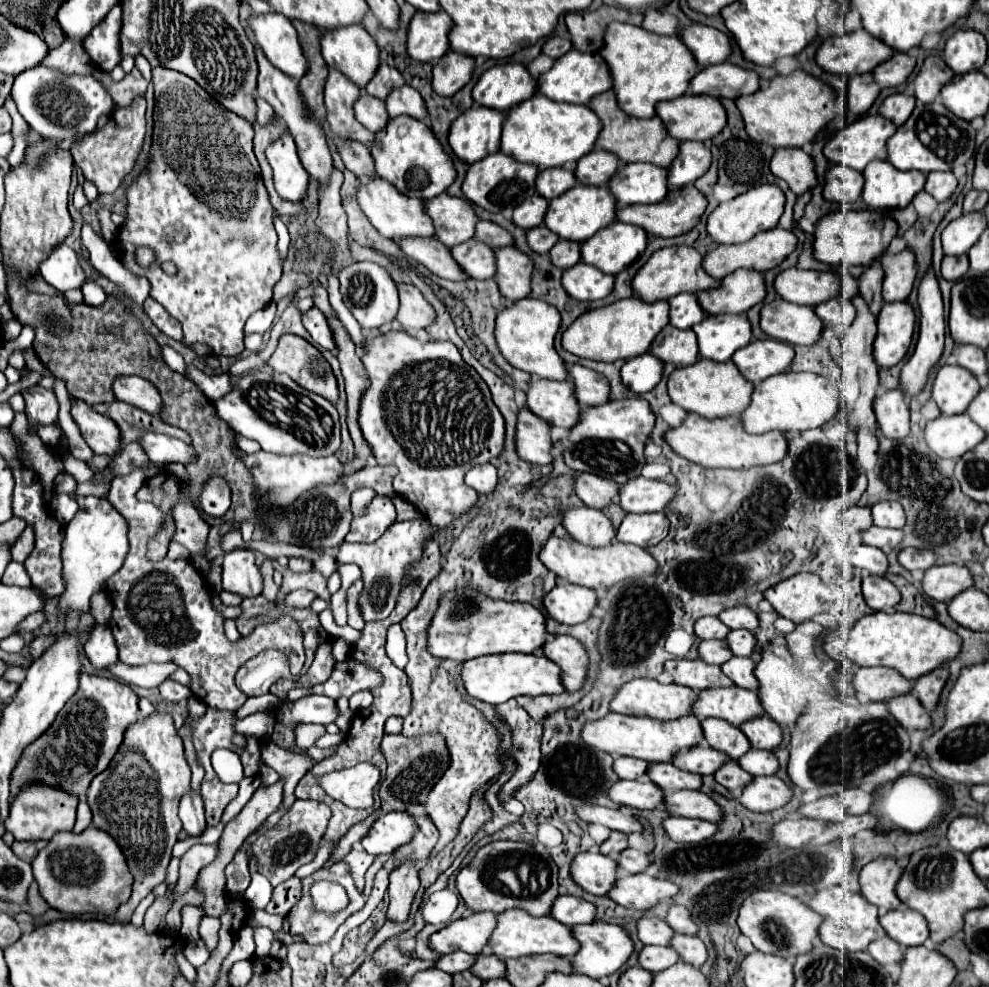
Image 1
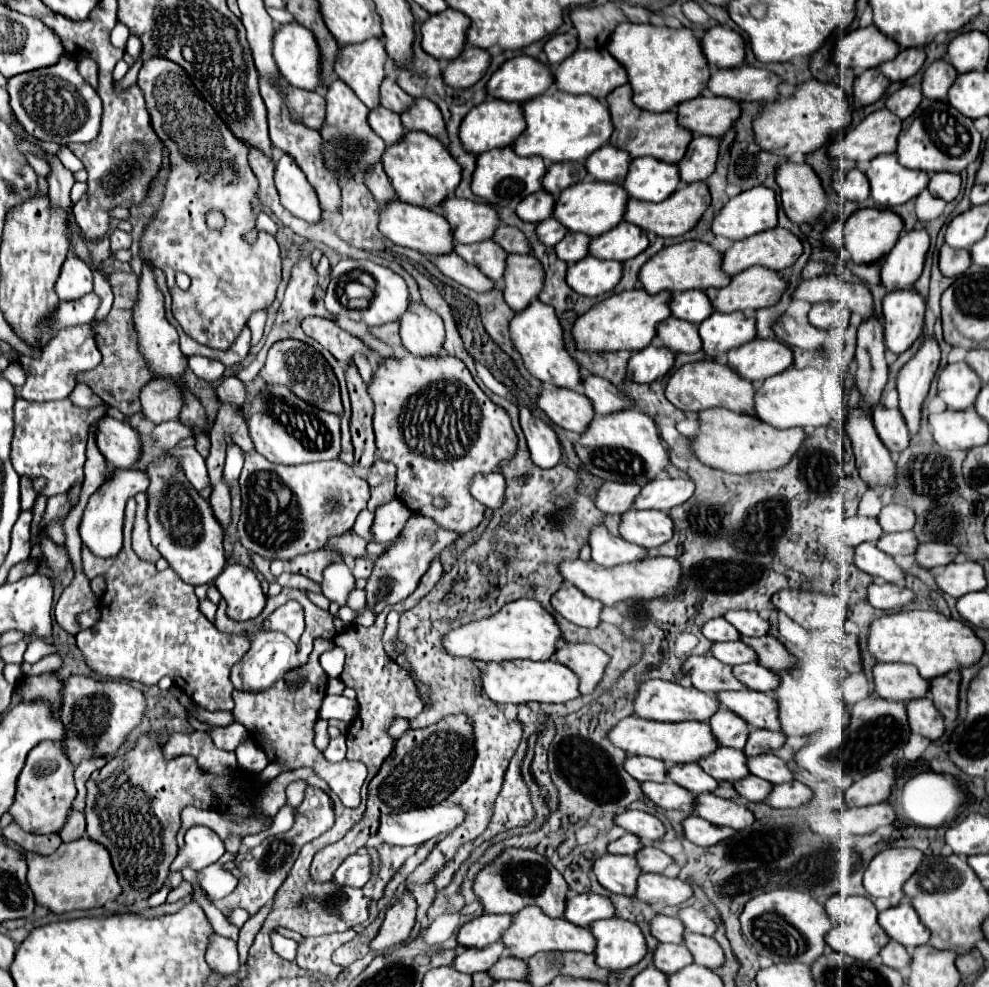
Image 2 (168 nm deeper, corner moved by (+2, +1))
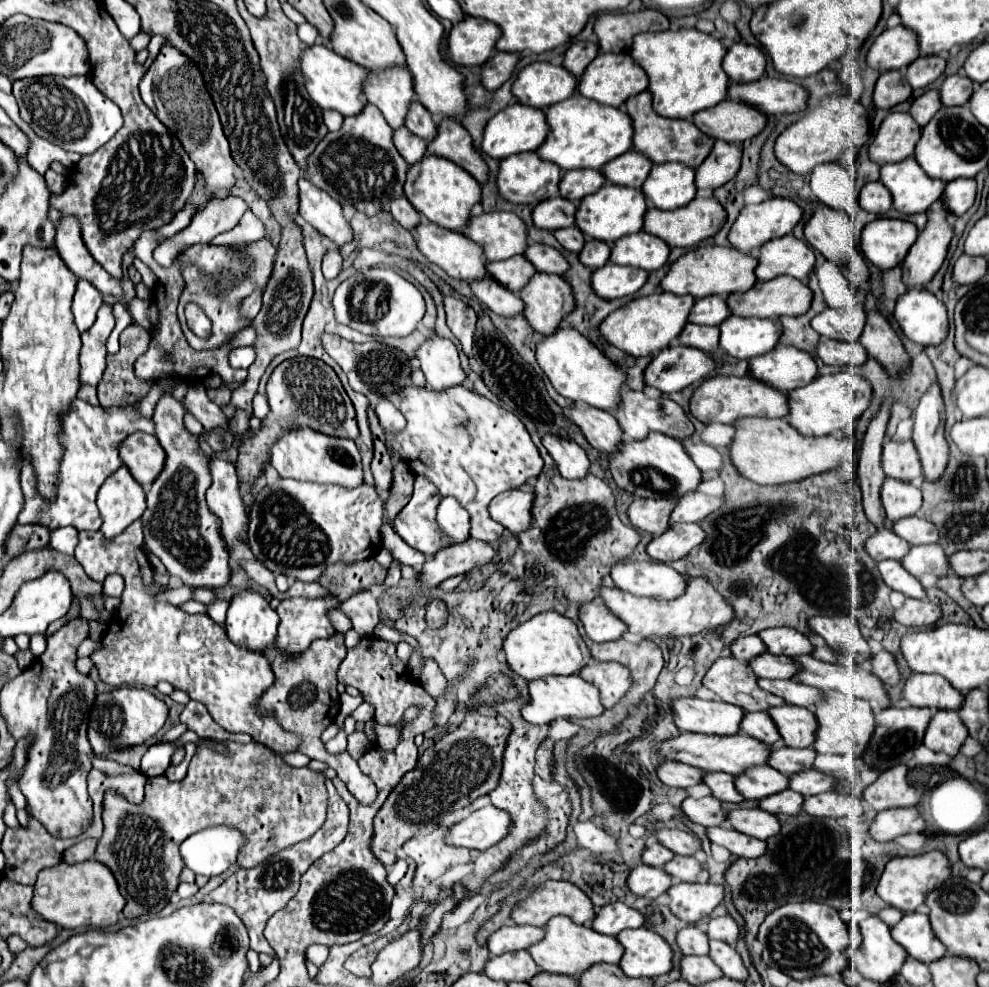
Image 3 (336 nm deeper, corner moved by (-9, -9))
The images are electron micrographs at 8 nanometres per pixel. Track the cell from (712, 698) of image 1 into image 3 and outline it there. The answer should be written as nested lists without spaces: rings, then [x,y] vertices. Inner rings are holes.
[[[775,706],[767,714],[773,718],[783,742],[793,748],[807,748],[815,740],[815,716],[811,710],[801,706]]]

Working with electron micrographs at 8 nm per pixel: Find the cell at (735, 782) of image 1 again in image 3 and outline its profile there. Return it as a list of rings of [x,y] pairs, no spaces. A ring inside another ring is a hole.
[[[783,790],[771,798],[763,798],[759,802],[759,808],[765,812],[771,812],[771,814],[799,814],[801,802],[803,802],[801,794],[797,794],[793,790]]]

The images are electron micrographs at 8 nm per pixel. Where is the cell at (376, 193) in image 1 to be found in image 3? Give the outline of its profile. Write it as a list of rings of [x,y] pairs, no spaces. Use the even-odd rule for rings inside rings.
[[[423,220],[419,222],[419,226],[415,226],[413,230],[413,240],[419,248],[419,252],[433,264],[441,266],[451,278],[455,280],[479,280],[479,278],[485,278],[487,276],[487,270],[485,270],[485,260],[483,260],[483,250],[479,244],[471,242],[469,238],[465,238],[463,234],[455,232],[455,230],[447,230],[447,228],[441,228],[441,226],[435,226],[433,222],[429,220]]]

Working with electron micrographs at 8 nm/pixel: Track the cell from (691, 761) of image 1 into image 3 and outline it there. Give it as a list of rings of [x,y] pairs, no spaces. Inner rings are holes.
[[[751,766],[739,776],[735,776],[735,788],[739,794],[751,800],[761,800],[765,796],[777,794],[787,788],[787,776],[773,770],[771,766]]]

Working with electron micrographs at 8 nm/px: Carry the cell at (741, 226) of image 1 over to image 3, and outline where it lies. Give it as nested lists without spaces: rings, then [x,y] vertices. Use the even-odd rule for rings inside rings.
[[[769,198],[769,200],[761,202],[761,204],[745,206],[745,208],[739,212],[735,224],[731,226],[729,242],[731,242],[731,246],[737,248],[739,252],[749,254],[749,252],[757,250],[759,246],[763,246],[765,242],[789,234],[799,220],[801,220],[801,208],[799,208],[795,202],[791,202],[791,200],[787,200],[787,198]]]

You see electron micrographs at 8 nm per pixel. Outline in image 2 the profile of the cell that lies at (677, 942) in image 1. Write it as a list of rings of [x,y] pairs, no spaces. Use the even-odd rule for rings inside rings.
[[[684,932],[684,944],[692,952],[696,964],[708,966],[712,970],[720,968],[724,964],[724,952],[714,938],[694,934],[694,932]]]

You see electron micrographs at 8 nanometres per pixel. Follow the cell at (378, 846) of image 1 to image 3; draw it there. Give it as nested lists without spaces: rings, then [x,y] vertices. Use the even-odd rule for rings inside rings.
[[[485,806],[471,812],[461,822],[449,826],[445,832],[445,844],[485,850],[507,834],[509,822],[511,820],[507,812],[495,806]]]

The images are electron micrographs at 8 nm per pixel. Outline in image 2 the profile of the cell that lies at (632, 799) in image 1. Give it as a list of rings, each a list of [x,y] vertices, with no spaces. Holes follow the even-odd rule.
[[[644,782],[642,790],[656,806],[660,806],[664,810],[680,810],[682,806],[694,806],[694,802],[696,802],[696,796],[690,790],[686,790],[674,782],[664,782],[664,784]]]

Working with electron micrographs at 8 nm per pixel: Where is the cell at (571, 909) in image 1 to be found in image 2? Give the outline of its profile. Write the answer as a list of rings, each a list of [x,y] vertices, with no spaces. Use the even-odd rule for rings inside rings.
[[[576,894],[576,896],[568,898],[564,918],[576,926],[590,926],[596,920],[612,918],[614,912],[616,912],[614,904],[610,902],[608,896]]]

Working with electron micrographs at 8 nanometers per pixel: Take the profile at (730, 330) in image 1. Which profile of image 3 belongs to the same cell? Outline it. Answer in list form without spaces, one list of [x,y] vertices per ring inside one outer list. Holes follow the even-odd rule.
[[[729,316],[721,326],[719,346],[733,358],[749,360],[753,356],[767,354],[777,346],[781,336],[781,324],[761,318]]]

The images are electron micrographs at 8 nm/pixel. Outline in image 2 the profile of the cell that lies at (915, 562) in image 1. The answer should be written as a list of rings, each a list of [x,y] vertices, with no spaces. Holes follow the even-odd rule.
[[[920,544],[916,550],[916,562],[928,570],[948,566],[958,556],[958,548],[952,544]]]

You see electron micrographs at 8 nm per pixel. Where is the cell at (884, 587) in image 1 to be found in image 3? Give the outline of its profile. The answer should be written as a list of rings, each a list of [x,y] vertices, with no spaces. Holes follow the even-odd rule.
[[[907,598],[905,604],[893,612],[893,618],[905,626],[933,626],[941,616],[941,608],[929,600]]]

